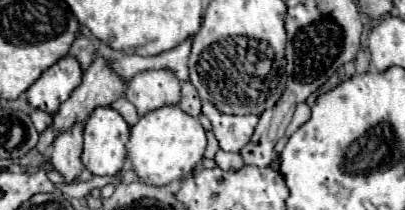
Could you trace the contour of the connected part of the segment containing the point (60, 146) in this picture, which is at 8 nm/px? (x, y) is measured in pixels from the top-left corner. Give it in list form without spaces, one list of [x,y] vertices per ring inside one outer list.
[[[75,124],[73,128],[61,132],[55,138],[51,150],[53,168],[61,172],[67,180],[77,178],[83,170],[81,150],[83,150],[83,124]]]

